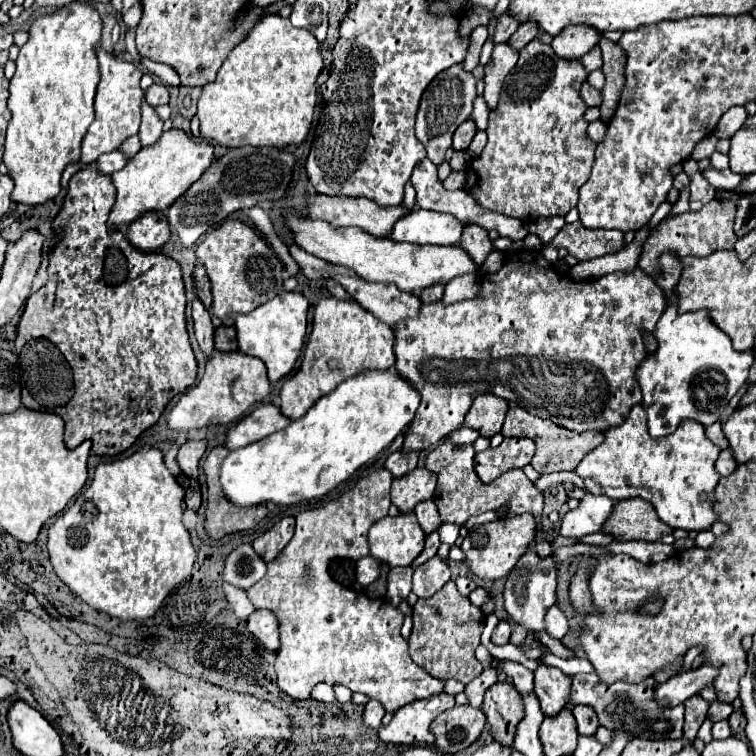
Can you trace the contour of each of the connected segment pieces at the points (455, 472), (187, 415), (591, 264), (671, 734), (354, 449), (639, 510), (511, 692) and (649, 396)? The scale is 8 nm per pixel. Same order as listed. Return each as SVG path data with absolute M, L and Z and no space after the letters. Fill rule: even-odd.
M445 441L443 445L439 445L437 449L433 449L427 455L427 463L425 467L429 471L433 471L437 475L437 491L435 491L435 503L439 507L439 515L441 521L449 521L455 525L463 525L469 517L475 517L479 513L485 511L499 511L499 509L507 509L509 513L517 515L517 513L531 513L537 521L537 533L539 533L539 541L535 541L535 551L541 557L547 557L553 553L551 545L545 539L543 533L543 525L541 525L541 509L543 509L543 493L539 489L535 489L535 485L527 479L527 475L523 473L523 469L511 469L499 476L493 482L483 483L475 469L473 469L473 455L475 449L473 445L455 445Z
M215 351L205 365L205 373L201 381L189 389L177 405L169 413L169 429L173 431L189 431L201 429L207 425L227 425L243 417L255 403L263 401L271 391L267 369L261 359L243 355L241 351L233 353L219 353Z
M641 227L633 239L633 243L625 245L621 251L599 257L599 259L591 259L591 261L581 261L575 265L575 271L571 271L571 279L575 281L583 281L589 277L601 277L607 273L629 273L635 271L639 265L639 255L641 255L641 247L643 241L647 241L649 237L649 227Z
M575 675L571 677L571 703L589 705L595 709L599 723L609 731L627 731L631 737L645 737L645 739L681 739L683 737L683 705L677 707L659 707L653 703L653 681L647 679L645 683L613 683L607 685L599 679L599 675Z
M369 369L359 375L353 375L337 385L331 393L323 395L303 417L287 425L283 431L277 431L259 443L247 445L239 451L231 451L221 465L221 485L229 501L239 507L259 505L259 503L277 503L291 505L299 501L311 501L327 495L339 483L349 479L361 465L371 461L383 449L387 449L393 439L413 421L419 407L419 391L397 373L397 369L377 371Z
M633 497L625 501L617 501L609 519L603 523L603 533L611 535L615 541L657 541L661 535L671 533L655 513L651 503Z
M495 683L485 691L483 713L487 715L487 723L491 727L491 735L495 741L507 745L513 743L515 723L523 717L521 695L511 683Z
M663 251L659 257L659 275L655 283L665 293L667 307L657 321L653 337L657 339L657 351L647 355L635 371L635 379L643 391L643 405L647 411L647 425L651 437L663 437L677 429L685 419L711 425L723 421L729 411L729 401L737 389L748 380L749 367L753 365L753 350L737 351L731 339L715 327L707 311L683 313L677 311L675 287L679 283L683 263L675 251Z

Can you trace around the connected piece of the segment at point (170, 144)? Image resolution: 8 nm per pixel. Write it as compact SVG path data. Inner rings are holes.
M181 129L165 131L157 143L141 147L141 151L127 161L121 171L111 173L117 187L117 201L109 215L109 227L123 229L135 221L143 211L163 211L177 197L181 197L213 163L213 145L203 139L191 139Z

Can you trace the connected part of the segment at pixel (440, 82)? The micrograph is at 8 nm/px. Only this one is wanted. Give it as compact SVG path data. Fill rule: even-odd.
M459 63L459 65L453 65L453 67L445 69L443 73L439 73L427 85L427 89L425 89L423 97L421 97L421 103L419 103L419 109L417 109L417 121L415 121L415 135L425 145L427 157L435 165L439 165L445 159L445 151L451 147L451 137L453 137L455 129L467 117L471 117L473 99L477 95L475 83L477 83L477 79L473 77L473 73L465 71L463 63Z

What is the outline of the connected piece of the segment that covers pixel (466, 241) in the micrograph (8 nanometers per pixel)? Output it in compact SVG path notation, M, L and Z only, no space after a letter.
M467 223L465 225L459 245L475 259L475 263L479 263L479 267L489 257L489 253L495 251L493 241L489 239L487 231L483 227L479 227L479 225L473 225L473 223Z

